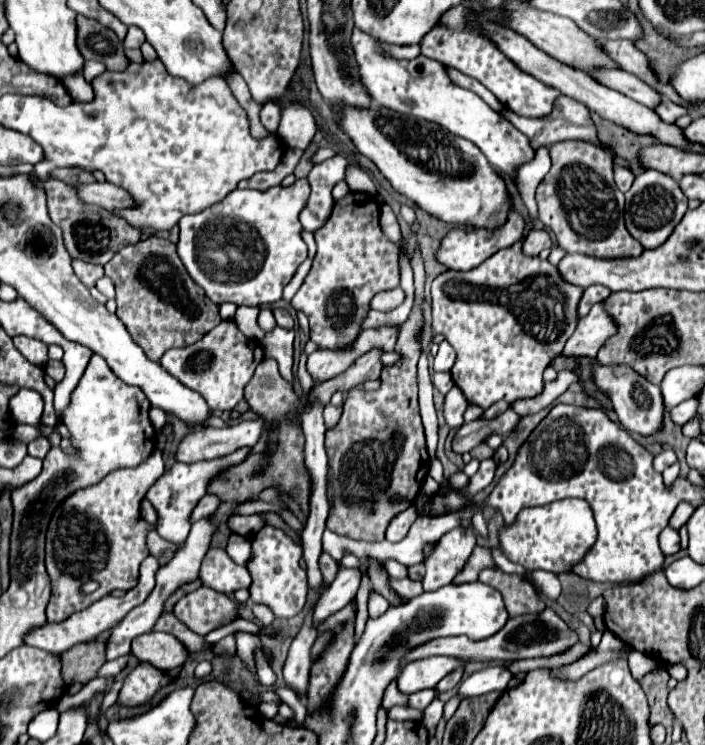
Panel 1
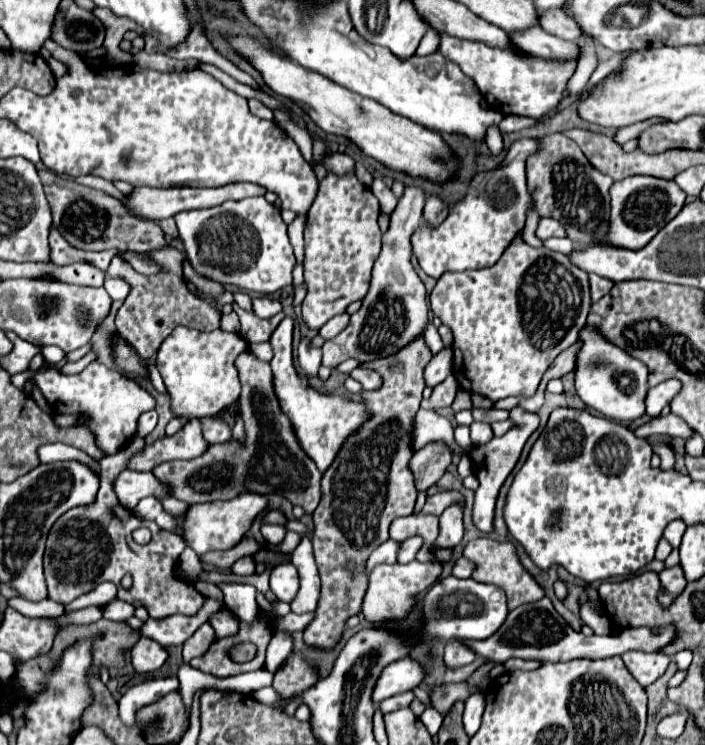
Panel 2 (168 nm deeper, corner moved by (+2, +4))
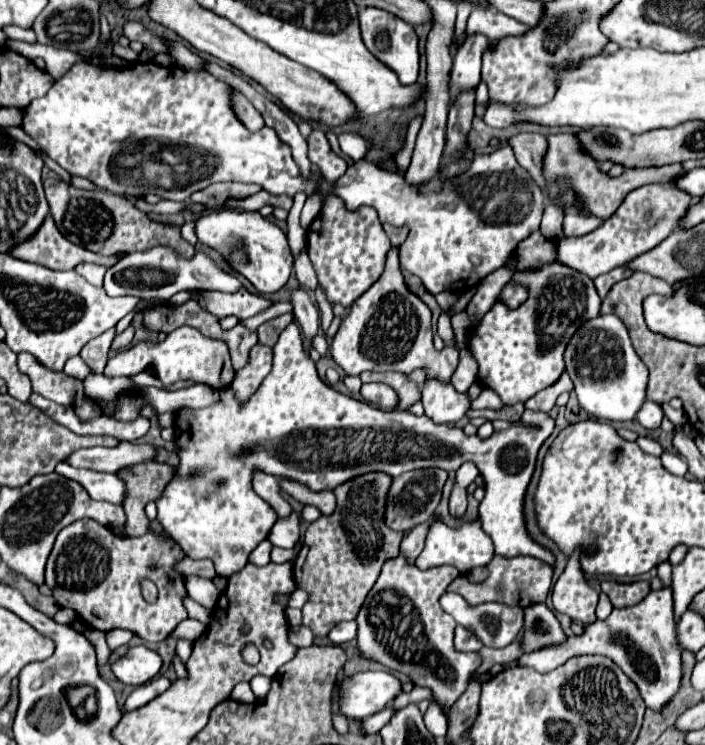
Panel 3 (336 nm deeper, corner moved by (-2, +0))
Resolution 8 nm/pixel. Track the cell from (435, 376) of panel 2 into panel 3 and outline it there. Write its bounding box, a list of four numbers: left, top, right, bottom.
[422,380,470,424]

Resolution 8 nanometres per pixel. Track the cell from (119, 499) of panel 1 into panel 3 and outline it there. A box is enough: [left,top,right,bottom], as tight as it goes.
[46,520,188,642]

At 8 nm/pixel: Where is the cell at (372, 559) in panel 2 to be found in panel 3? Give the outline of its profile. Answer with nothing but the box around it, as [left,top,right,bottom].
[402,516,440,562]

